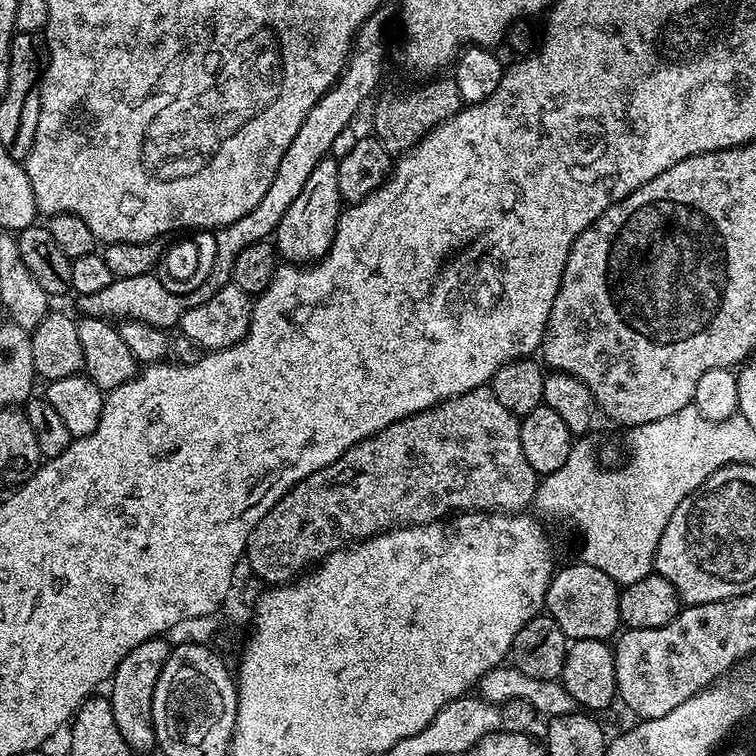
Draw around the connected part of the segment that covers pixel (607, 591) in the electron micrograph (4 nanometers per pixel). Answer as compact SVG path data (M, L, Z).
M583 562L568 564L553 575L548 593L544 599L547 615L562 626L562 630L574 640L608 640L621 631L620 623L621 589L596 566Z

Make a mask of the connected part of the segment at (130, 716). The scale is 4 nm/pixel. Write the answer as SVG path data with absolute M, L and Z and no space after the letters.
M157 638L142 642L142 646L134 646L134 650L130 650L130 654L126 654L122 662L118 662L110 681L114 721L119 733L136 754L157 747L154 730L154 686L158 686L158 674L162 674L162 666L166 666L173 649L173 645L166 641L167 639Z

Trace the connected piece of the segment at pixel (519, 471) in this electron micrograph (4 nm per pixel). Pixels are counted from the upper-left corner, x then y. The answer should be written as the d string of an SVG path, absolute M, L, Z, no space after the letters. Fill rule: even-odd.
M491 387L475 388L386 426L386 430L350 446L330 466L295 484L254 526L248 539L246 564L258 579L265 580L265 585L279 586L319 565L332 552L389 528L431 524L453 514L477 510L523 513L527 509L524 507L537 499L537 483L538 473L522 454L520 420L494 398Z

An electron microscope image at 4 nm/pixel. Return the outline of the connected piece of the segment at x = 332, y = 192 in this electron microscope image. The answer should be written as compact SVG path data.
M325 158L311 171L310 178L302 192L290 203L290 208L282 214L274 233L277 253L285 261L307 266L320 260L334 242L336 227L340 221L342 201L338 190L338 163L335 159Z

